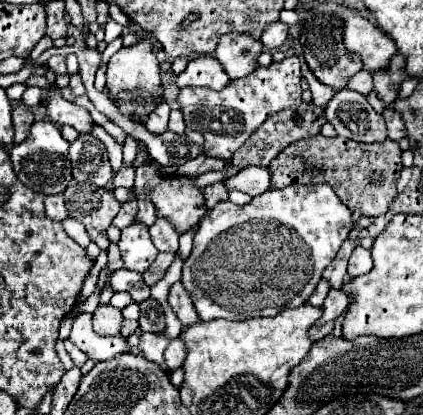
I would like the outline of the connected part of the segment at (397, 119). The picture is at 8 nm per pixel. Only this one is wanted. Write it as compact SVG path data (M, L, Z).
M389 105L389 107L385 107L383 117L385 117L385 121L387 121L389 139L399 141L401 137L407 137L407 129L405 129L405 123L403 123L403 119L401 119L401 113L397 113L397 111Z

